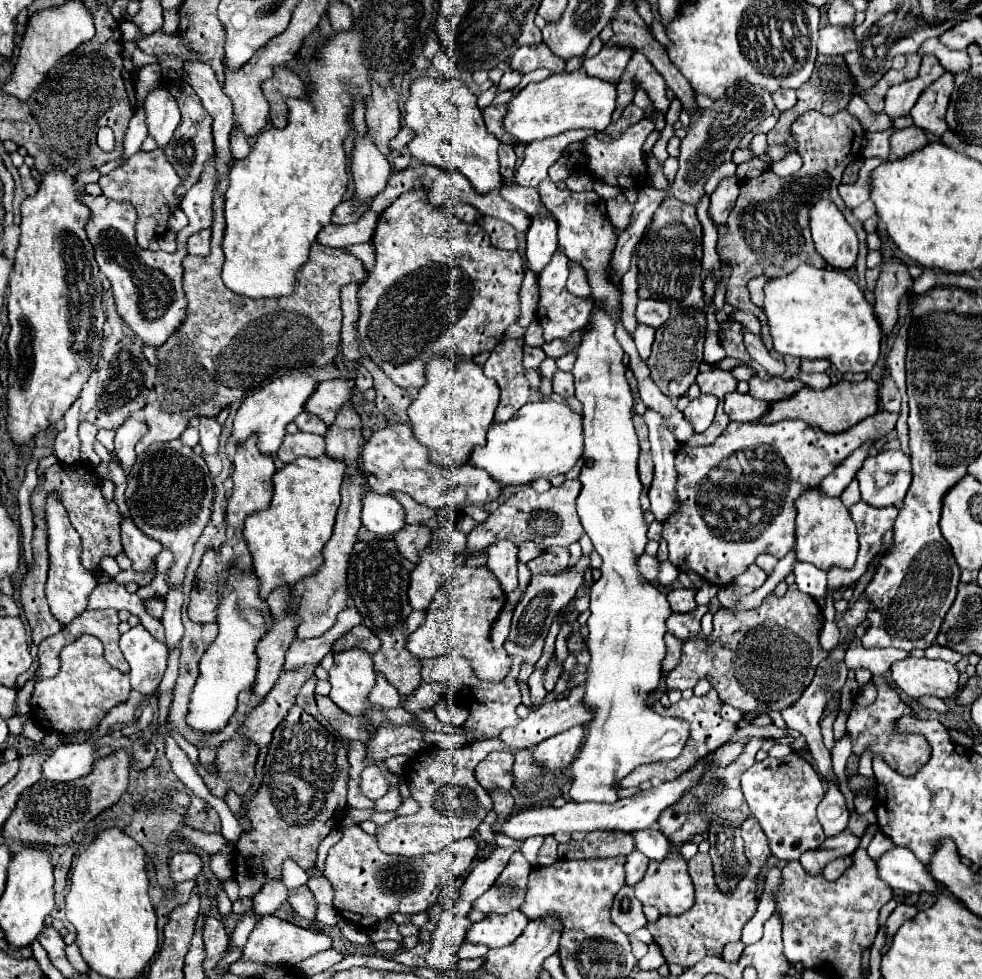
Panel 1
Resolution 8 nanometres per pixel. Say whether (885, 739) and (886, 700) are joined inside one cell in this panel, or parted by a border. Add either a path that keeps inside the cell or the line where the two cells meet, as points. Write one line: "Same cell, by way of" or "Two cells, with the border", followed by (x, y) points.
Same cell, by way of (884, 720)

